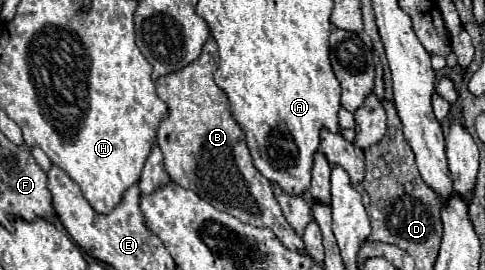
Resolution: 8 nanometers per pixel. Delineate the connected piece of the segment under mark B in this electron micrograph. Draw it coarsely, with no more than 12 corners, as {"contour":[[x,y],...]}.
{"contour":[[217,43],[155,81],[165,171],[247,225],[301,237],[213,81]]}

